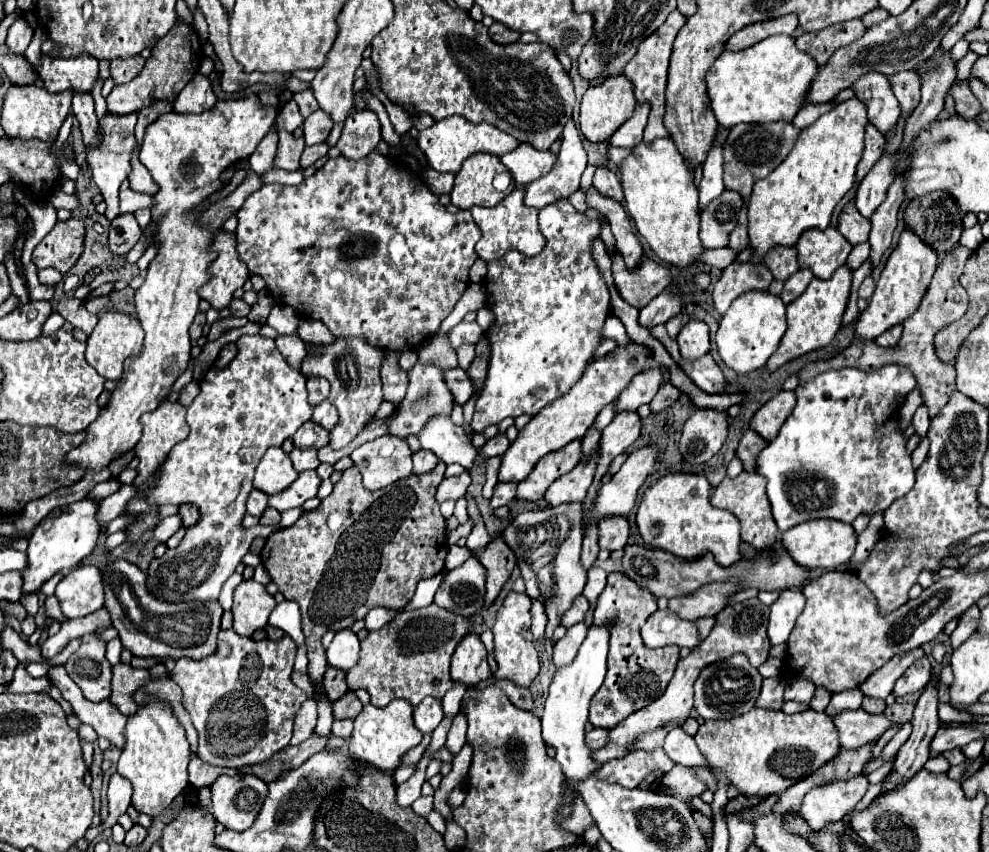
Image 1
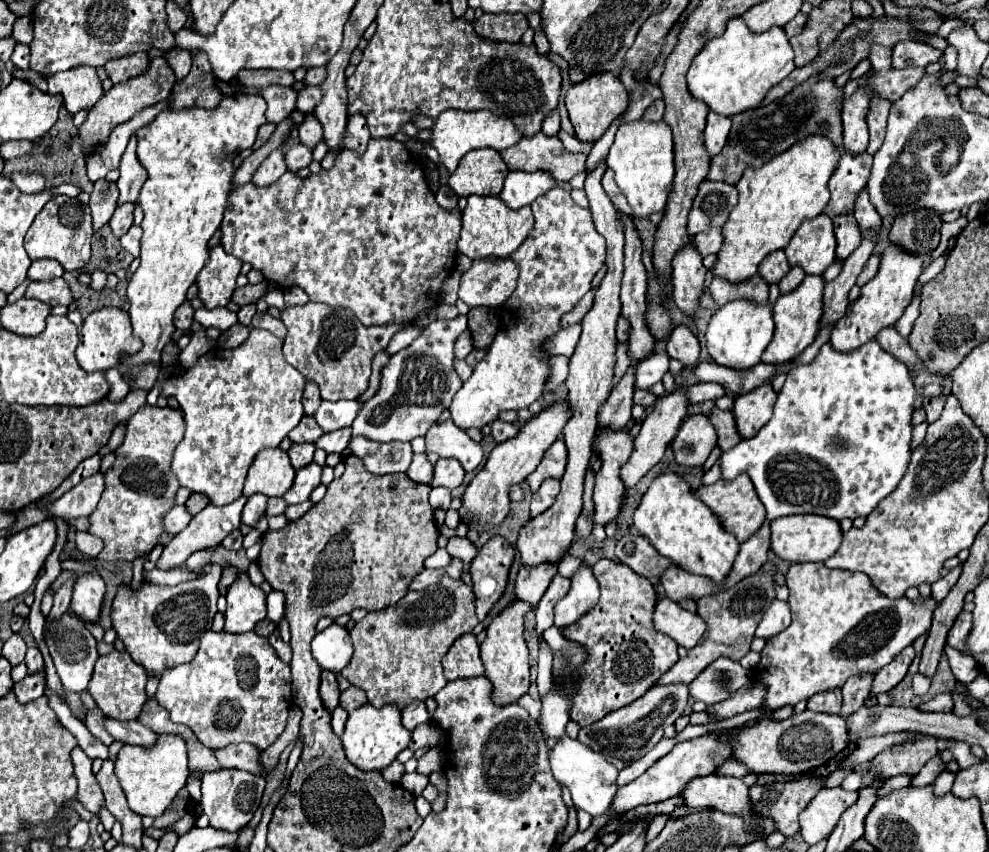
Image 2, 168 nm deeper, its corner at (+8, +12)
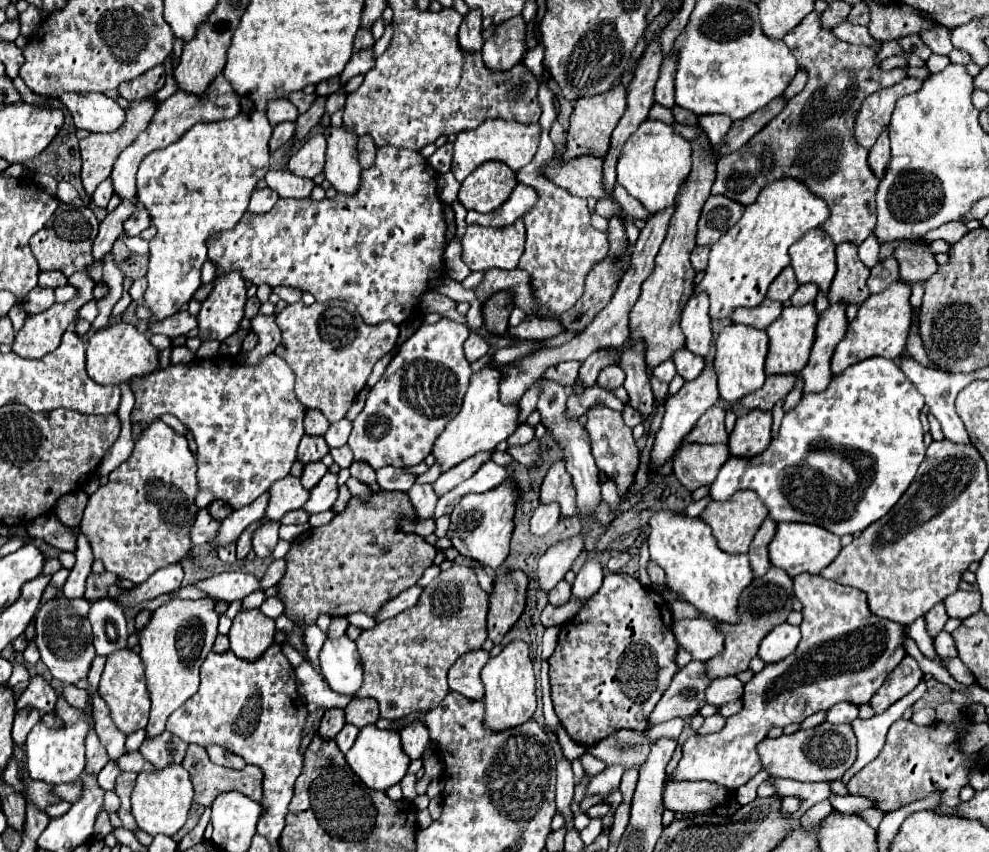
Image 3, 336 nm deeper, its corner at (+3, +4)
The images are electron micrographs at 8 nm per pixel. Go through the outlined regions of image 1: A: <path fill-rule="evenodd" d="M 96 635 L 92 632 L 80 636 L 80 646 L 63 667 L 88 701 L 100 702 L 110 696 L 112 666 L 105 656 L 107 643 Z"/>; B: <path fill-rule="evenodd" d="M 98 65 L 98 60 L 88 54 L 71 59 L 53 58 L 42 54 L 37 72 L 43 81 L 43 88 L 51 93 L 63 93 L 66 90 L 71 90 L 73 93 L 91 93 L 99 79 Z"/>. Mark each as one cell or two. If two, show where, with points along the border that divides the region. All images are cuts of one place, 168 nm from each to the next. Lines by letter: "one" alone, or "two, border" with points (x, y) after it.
A: one
B: one

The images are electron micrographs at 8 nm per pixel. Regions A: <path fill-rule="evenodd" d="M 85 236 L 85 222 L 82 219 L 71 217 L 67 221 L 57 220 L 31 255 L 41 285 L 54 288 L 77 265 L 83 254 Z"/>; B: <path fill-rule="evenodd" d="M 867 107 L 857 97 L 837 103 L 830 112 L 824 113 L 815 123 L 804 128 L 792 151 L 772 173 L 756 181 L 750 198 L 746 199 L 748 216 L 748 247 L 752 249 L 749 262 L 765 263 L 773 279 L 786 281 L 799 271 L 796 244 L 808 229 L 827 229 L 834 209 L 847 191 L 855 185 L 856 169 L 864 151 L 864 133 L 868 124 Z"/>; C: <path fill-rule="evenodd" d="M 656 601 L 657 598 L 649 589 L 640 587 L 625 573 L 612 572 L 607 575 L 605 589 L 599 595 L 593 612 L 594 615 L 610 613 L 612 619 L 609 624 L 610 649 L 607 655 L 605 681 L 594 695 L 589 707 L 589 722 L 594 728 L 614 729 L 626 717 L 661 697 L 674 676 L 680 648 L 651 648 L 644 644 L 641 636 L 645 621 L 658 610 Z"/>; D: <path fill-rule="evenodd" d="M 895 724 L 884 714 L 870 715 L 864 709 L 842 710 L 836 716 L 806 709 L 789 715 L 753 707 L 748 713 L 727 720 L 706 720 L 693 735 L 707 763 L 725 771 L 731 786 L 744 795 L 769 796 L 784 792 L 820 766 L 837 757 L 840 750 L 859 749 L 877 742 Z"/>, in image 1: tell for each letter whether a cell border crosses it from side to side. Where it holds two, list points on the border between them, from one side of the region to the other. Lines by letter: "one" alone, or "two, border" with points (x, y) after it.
A: two, border (38, 270), (40, 268), (53, 267), (63, 275)
B: two, border (794, 246), (775, 246), (765, 255), (764, 261)
C: one
D: two, border (832, 717), (833, 724), (837, 729), (839, 744), (842, 748)

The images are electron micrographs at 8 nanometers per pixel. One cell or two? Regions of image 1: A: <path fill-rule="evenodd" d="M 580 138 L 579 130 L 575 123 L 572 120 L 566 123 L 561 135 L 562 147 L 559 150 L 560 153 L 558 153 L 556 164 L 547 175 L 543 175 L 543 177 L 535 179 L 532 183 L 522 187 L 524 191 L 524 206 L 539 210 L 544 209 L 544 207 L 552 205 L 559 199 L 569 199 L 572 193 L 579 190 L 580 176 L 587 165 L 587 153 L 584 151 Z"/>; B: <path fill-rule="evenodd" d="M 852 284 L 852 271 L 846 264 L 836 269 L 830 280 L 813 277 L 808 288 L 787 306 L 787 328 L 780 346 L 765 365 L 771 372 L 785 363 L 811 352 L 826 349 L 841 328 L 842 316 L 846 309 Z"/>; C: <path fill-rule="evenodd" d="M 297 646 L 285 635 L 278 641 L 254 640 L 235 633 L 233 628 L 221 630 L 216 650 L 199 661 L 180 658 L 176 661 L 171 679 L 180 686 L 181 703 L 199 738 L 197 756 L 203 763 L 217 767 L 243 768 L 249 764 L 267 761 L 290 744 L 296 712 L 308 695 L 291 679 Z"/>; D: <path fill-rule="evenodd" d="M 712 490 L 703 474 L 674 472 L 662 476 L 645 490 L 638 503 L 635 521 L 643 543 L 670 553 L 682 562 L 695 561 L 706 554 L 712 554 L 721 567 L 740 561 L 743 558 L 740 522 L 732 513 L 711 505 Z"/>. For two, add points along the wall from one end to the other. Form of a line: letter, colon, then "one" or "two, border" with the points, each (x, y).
A: one
B: one
C: one
D: one

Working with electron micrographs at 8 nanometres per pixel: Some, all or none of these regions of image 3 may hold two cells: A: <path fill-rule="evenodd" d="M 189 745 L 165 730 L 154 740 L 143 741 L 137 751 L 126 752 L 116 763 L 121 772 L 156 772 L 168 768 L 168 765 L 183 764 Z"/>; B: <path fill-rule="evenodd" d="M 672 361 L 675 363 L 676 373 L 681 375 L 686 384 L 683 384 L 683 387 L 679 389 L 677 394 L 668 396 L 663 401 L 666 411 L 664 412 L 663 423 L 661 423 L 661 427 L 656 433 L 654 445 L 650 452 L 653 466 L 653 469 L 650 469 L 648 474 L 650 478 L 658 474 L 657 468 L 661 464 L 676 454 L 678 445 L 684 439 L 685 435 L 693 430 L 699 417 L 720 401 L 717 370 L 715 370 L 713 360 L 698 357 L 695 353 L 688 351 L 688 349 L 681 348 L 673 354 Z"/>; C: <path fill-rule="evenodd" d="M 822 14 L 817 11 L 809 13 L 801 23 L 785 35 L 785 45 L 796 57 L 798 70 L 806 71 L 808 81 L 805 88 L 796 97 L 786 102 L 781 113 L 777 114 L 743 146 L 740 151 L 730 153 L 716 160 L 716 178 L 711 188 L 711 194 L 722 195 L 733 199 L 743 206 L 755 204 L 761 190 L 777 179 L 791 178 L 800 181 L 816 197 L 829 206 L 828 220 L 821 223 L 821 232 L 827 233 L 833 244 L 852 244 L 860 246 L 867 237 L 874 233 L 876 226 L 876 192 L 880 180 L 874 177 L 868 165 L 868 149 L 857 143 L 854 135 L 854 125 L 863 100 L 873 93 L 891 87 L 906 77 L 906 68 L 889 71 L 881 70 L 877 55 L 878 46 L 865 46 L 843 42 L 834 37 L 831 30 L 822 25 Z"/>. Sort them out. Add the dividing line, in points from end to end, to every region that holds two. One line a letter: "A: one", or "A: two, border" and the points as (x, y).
A: two, border (138, 749), (148, 760), (158, 769)
B: two, border (707, 359), (698, 375), (686, 382)
C: one

